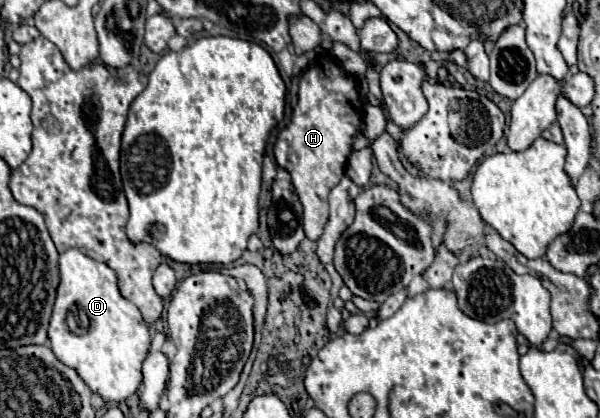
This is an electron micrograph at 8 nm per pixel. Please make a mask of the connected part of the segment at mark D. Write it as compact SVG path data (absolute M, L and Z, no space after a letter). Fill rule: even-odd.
M76 248L60 254L60 284L48 338L60 362L74 368L88 388L106 402L120 402L142 382L142 362L150 350L150 332L136 304L120 294L118 274Z

